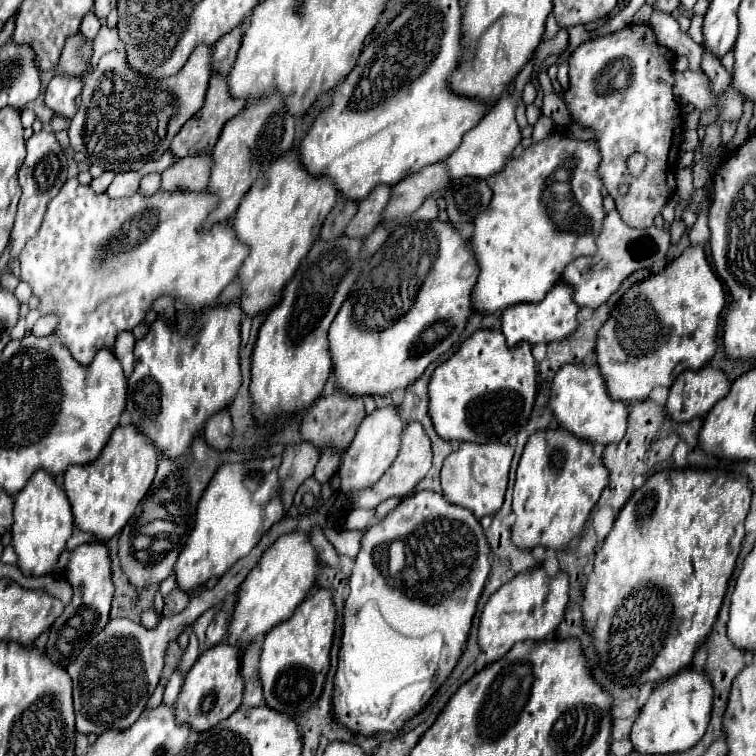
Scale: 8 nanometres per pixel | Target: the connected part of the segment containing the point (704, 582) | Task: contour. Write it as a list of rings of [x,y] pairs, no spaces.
[[[693,468],[663,470],[663,472],[657,472],[651,478],[647,478],[643,488],[639,488],[631,494],[631,498],[627,500],[627,504],[619,512],[619,518],[615,520],[613,530],[607,534],[607,538],[603,540],[603,544],[597,550],[593,572],[587,576],[587,584],[583,588],[583,606],[581,606],[583,624],[585,624],[585,630],[593,638],[593,646],[595,646],[595,652],[601,660],[601,668],[607,674],[615,676],[617,682],[621,682],[623,686],[641,686],[645,682],[661,684],[667,678],[671,678],[677,672],[691,666],[695,650],[705,642],[705,638],[707,638],[709,630],[713,628],[713,622],[719,614],[719,608],[723,604],[723,596],[727,592],[727,582],[735,570],[735,562],[737,562],[741,542],[745,536],[743,522],[747,518],[749,504],[751,504],[749,482],[741,476],[735,476],[735,474],[729,474],[723,470],[693,470]]]

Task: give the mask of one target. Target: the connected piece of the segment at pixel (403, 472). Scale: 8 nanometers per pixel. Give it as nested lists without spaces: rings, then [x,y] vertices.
[[[409,422],[407,424],[407,430],[403,432],[403,438],[401,438],[401,448],[399,448],[399,454],[395,458],[395,462],[391,464],[391,468],[383,474],[383,478],[367,488],[367,490],[361,490],[355,494],[355,498],[351,498],[351,510],[353,508],[377,508],[383,500],[391,498],[391,496],[409,496],[415,486],[425,478],[425,474],[429,472],[431,468],[431,442],[423,430],[423,426],[419,422]]]

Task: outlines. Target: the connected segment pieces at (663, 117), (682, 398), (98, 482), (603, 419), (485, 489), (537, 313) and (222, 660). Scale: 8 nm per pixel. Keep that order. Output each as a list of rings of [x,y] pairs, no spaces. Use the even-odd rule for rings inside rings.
[[[629,24],[609,36],[583,42],[571,52],[569,58],[569,90],[565,92],[563,100],[567,104],[571,120],[595,132],[595,142],[601,154],[601,182],[607,188],[609,196],[613,196],[621,218],[633,228],[653,226],[665,202],[677,190],[675,170],[683,138],[683,116],[681,106],[673,94],[673,60],[675,54],[657,42],[649,24]],[[637,152],[647,156],[647,164],[639,176],[631,176],[627,170],[627,158]],[[621,182],[629,184],[629,194],[625,196],[621,196],[617,190]]]
[[[713,366],[685,370],[669,388],[665,408],[675,422],[689,422],[695,416],[705,416],[715,402],[725,398],[729,386],[727,376]]]
[[[117,426],[101,456],[85,466],[65,472],[65,494],[73,508],[75,526],[101,540],[111,540],[127,524],[141,498],[147,494],[157,470],[157,448],[135,426]]]
[[[567,364],[559,368],[559,374],[555,374],[551,384],[549,408],[553,410],[561,428],[591,444],[617,444],[627,430],[627,406],[609,398],[597,366]]]
[[[461,442],[461,446],[443,462],[441,486],[443,494],[451,504],[469,508],[475,518],[493,516],[503,506],[503,496],[509,482],[513,448],[509,444],[473,444]]]
[[[559,282],[559,286],[555,286],[555,290],[549,290],[547,298],[543,298],[543,302],[539,304],[523,302],[519,306],[507,308],[501,316],[501,322],[503,322],[501,330],[507,338],[507,346],[515,346],[523,340],[529,344],[555,342],[573,334],[573,330],[577,328],[577,312],[579,312],[579,306],[573,302],[573,288],[565,282]]]
[[[217,644],[205,650],[193,668],[187,672],[181,692],[175,704],[177,722],[189,724],[193,730],[203,732],[213,728],[219,720],[225,720],[241,704],[243,698],[243,678],[239,672],[239,648],[229,644]]]

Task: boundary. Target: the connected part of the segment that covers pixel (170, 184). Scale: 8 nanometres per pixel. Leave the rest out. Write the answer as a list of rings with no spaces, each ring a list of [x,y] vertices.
[[[209,154],[187,156],[181,160],[175,160],[175,164],[161,174],[161,190],[165,192],[177,192],[177,190],[203,192],[207,188],[209,174],[211,174]]]

